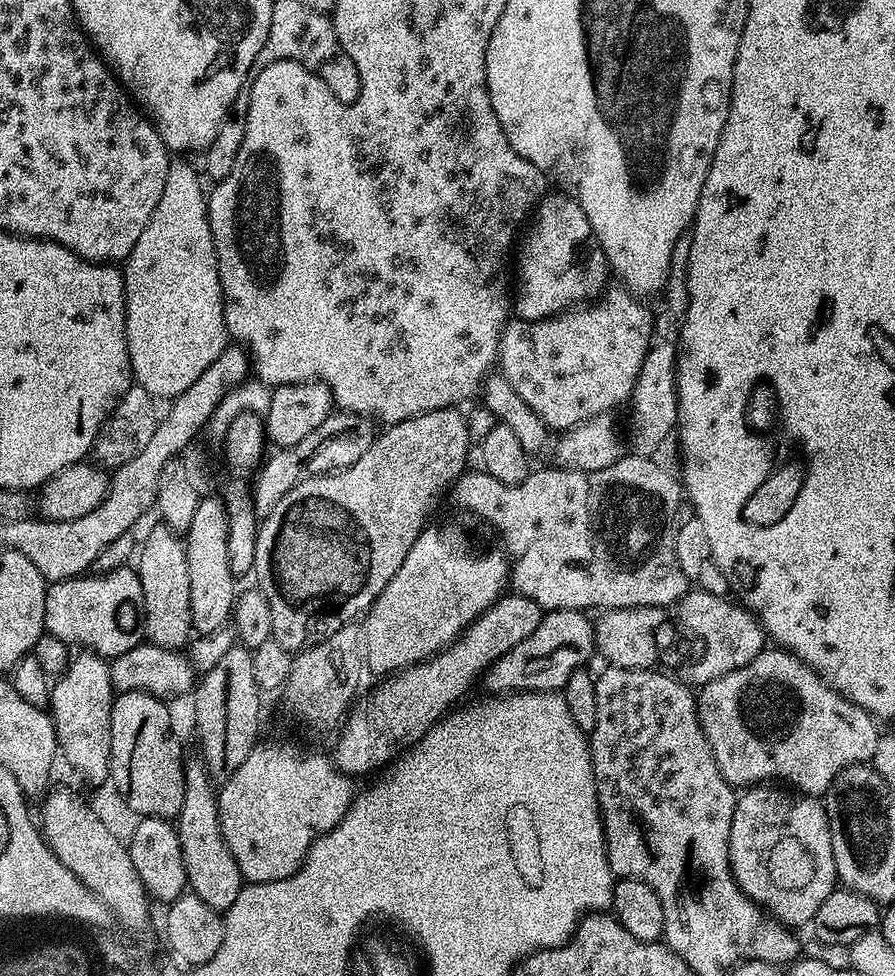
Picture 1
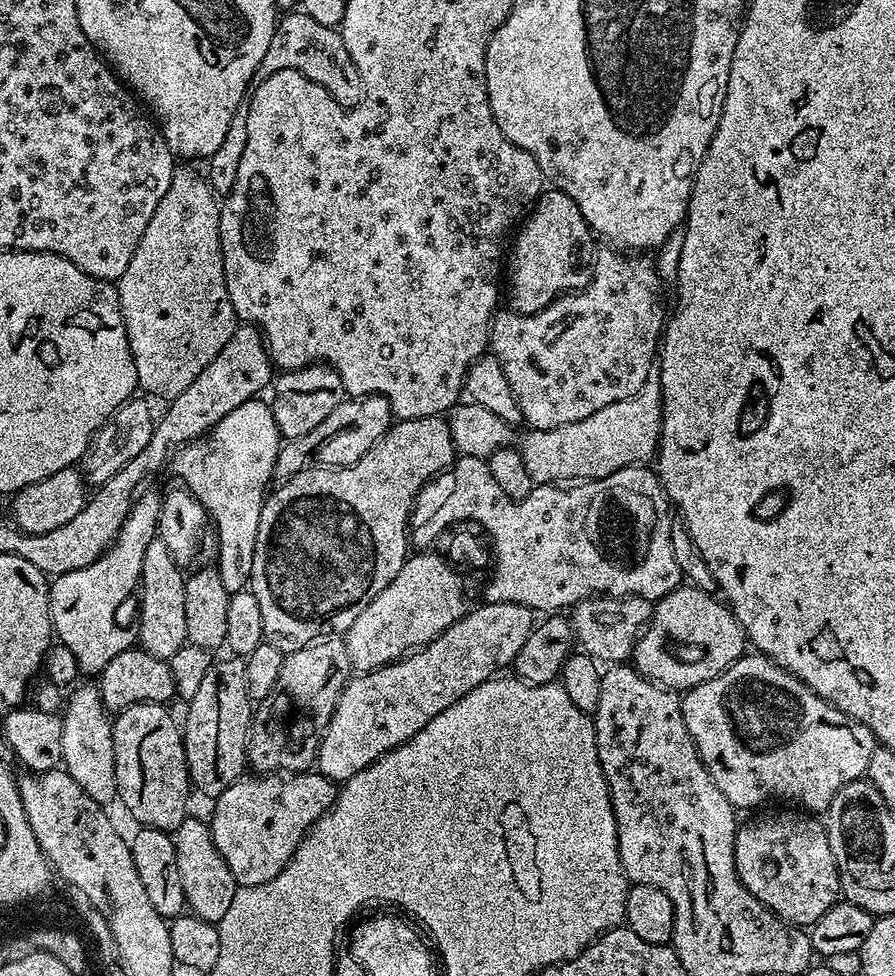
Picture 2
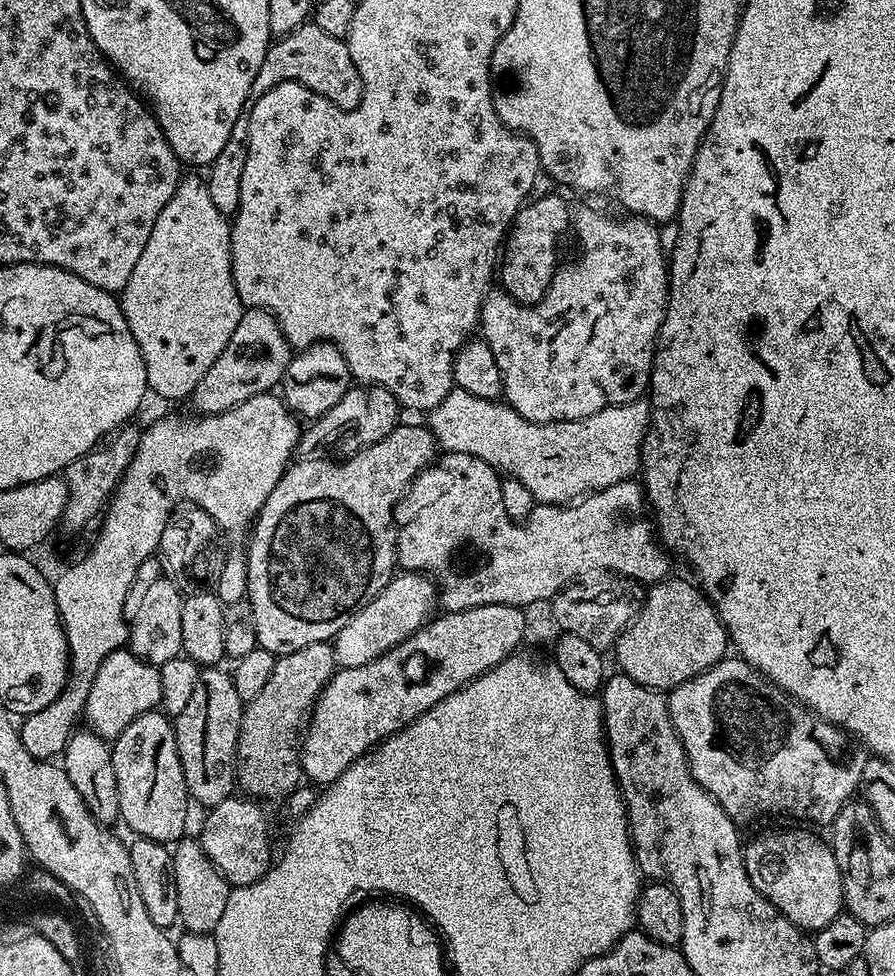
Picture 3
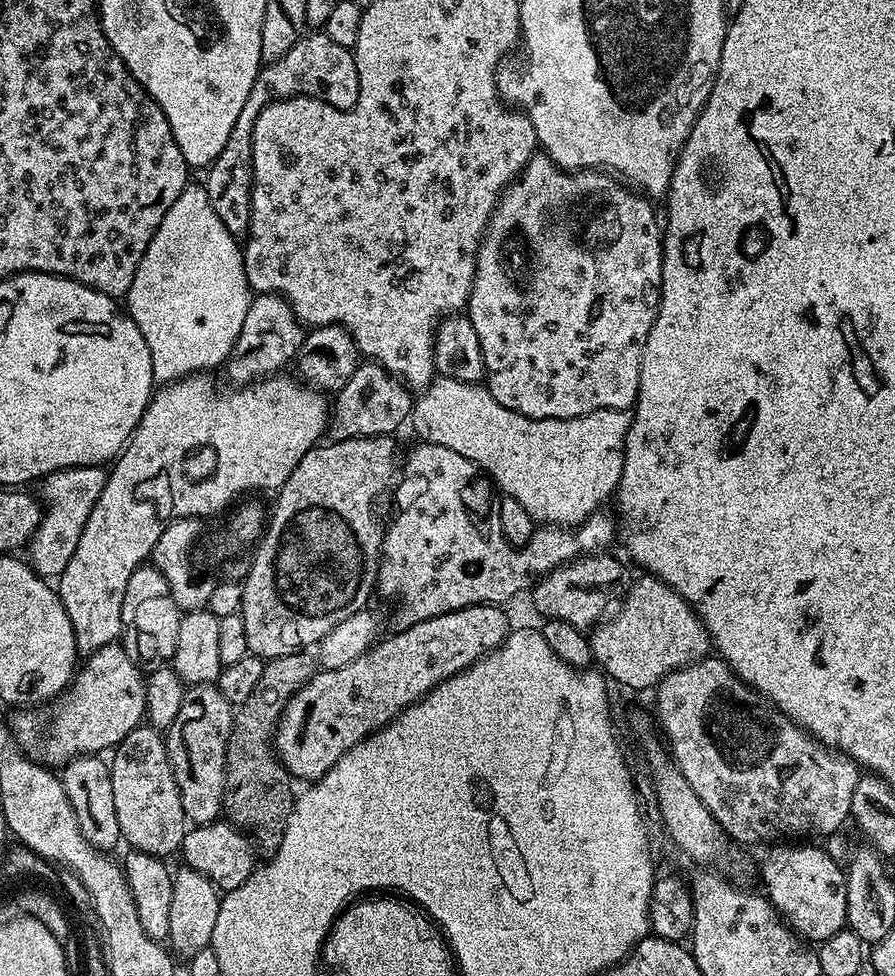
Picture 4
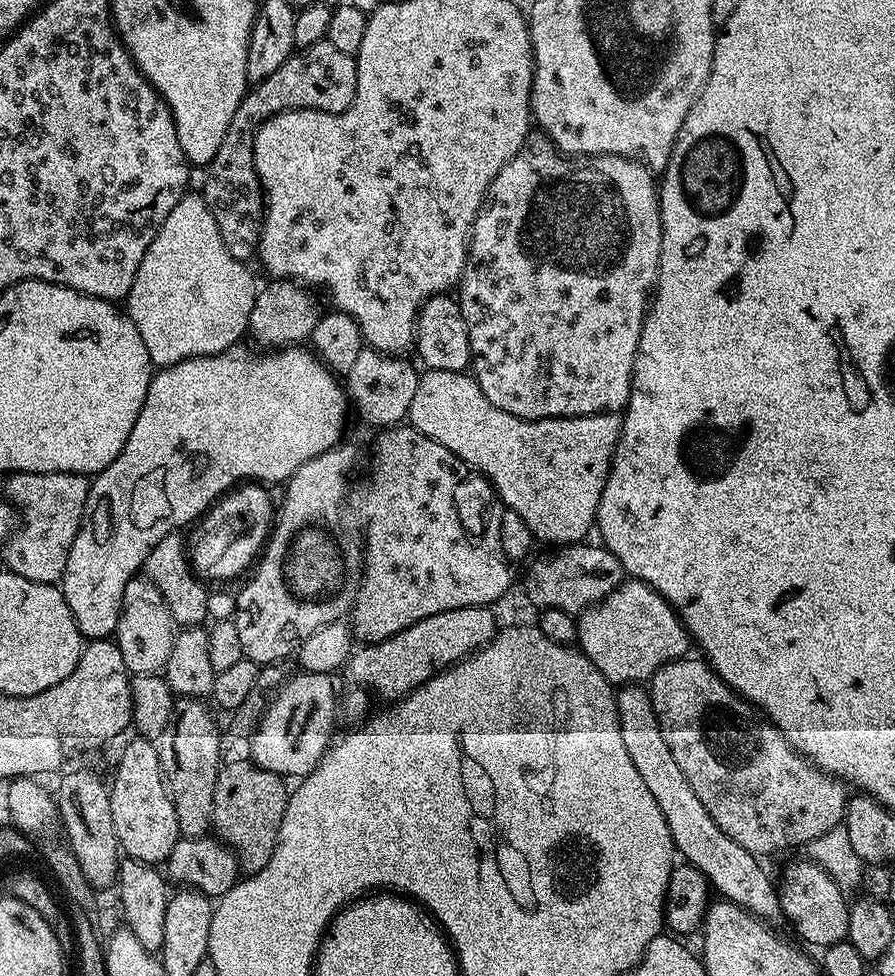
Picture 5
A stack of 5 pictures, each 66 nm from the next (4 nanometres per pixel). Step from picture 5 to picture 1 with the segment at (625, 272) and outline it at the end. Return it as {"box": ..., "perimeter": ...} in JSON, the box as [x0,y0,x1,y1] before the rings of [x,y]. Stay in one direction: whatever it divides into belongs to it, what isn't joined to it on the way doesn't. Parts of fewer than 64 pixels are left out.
{"box":[499,287,654,429],"perimeter":[[[609,287],[595,302],[567,309],[545,320],[512,318],[504,325],[500,336],[499,375],[509,380],[514,390],[518,390],[522,402],[526,402],[549,429],[575,428],[595,416],[611,413],[611,408],[618,407],[623,400],[625,403],[636,389],[642,362],[652,345],[654,312],[632,292],[617,287]]]}

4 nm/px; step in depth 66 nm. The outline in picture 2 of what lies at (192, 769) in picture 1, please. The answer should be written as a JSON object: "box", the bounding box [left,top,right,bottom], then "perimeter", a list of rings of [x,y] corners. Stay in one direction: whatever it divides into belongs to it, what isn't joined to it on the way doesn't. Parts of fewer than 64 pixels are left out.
{"box":[174,818,238,925],"perimeter":[[[186,818],[177,826],[174,833],[178,854],[178,874],[182,874],[182,890],[187,911],[198,919],[219,925],[222,914],[230,906],[238,887],[230,866],[218,854],[218,846],[212,841],[212,829],[200,820]]]}

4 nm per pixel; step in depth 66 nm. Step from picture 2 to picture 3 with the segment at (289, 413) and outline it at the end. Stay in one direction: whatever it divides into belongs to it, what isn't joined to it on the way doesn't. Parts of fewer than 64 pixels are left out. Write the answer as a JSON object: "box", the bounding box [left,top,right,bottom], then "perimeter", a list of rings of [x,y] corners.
{"box":[282,342,353,422],"perimeter":[[[323,342],[311,344],[308,348],[299,349],[286,366],[282,381],[282,399],[297,417],[311,422],[326,414],[326,410],[337,404],[353,384],[352,371],[338,346]]]}

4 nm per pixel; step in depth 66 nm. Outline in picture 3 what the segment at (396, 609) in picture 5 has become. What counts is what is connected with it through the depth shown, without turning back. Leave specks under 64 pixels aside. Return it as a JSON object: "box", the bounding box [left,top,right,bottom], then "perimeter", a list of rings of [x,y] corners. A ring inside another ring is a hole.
{"box":[396,452,669,612],"perimeter":[[[444,452],[444,468],[448,471],[448,476],[452,479],[452,488],[448,488],[445,492],[440,492],[433,498],[429,504],[424,504],[416,512],[416,517],[409,522],[403,529],[399,529],[396,537],[396,562],[397,565],[405,572],[418,572],[427,574],[429,577],[435,578],[439,584],[438,604],[444,612],[457,612],[458,610],[470,610],[478,606],[490,606],[491,604],[515,604],[517,606],[525,606],[539,600],[549,600],[568,585],[577,583],[581,578],[588,578],[591,572],[600,572],[605,568],[608,572],[617,572],[615,575],[620,578],[631,578],[633,581],[639,581],[644,586],[651,586],[665,579],[669,575],[668,572],[668,556],[669,553],[662,547],[661,541],[658,539],[657,533],[654,531],[653,521],[650,519],[650,508],[646,503],[644,489],[635,479],[623,480],[614,486],[606,486],[600,492],[591,493],[579,502],[573,502],[567,506],[563,504],[542,504],[537,503],[532,511],[528,513],[523,522],[517,522],[506,514],[506,506],[502,506],[502,490],[500,489],[501,477],[496,469],[489,466],[486,462],[482,462],[482,458],[474,458],[472,454],[465,452]],[[459,548],[476,548],[476,552],[481,556],[480,565],[477,568],[460,568],[456,569],[456,564],[452,559],[456,556]]]}

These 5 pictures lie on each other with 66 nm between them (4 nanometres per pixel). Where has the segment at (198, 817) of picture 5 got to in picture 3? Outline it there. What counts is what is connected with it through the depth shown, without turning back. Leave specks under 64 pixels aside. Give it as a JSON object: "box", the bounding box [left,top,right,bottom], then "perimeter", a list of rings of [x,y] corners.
{"box":[174,666,245,809],"perimeter":[[[204,666],[200,668],[200,677],[194,682],[194,691],[186,701],[186,710],[174,717],[176,729],[176,745],[178,758],[182,762],[182,770],[186,778],[189,797],[205,809],[214,807],[234,792],[234,765],[236,763],[236,739],[240,733],[240,723],[244,713],[245,701],[238,698],[238,690],[234,690],[231,671],[220,666]]]}

